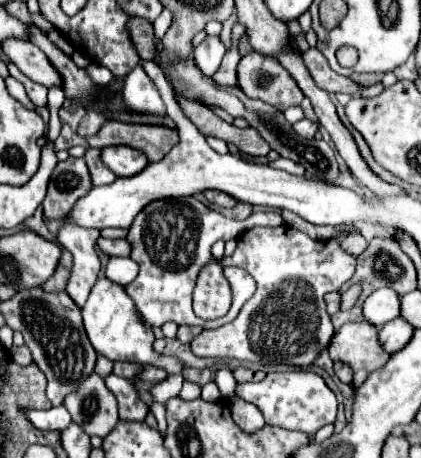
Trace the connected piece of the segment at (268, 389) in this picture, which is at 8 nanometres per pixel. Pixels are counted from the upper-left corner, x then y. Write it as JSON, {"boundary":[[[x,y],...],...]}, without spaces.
{"boundary":[[[312,371],[268,373],[260,383],[238,383],[236,395],[258,405],[268,425],[278,425],[292,431],[314,435],[320,427],[330,425],[336,419],[336,395],[328,389],[324,379]]]}

